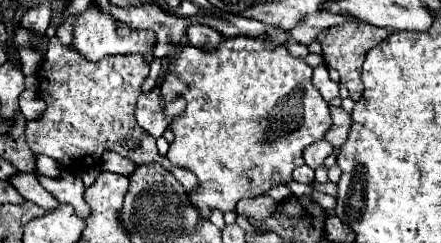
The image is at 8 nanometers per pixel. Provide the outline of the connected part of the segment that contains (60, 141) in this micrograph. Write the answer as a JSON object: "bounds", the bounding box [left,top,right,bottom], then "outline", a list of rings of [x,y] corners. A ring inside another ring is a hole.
{"bounds":[27,36,173,172],"outline":[[[57,36],[49,40],[49,48],[45,60],[39,70],[39,94],[47,104],[45,114],[39,120],[27,122],[27,144],[35,154],[47,154],[59,162],[59,166],[67,172],[83,172],[85,166],[95,164],[105,150],[113,150],[135,164],[145,162],[161,162],[167,170],[172,171],[173,164],[157,154],[155,138],[149,138],[145,130],[141,130],[133,118],[137,96],[141,94],[141,84],[149,74],[149,66],[141,54],[125,54],[125,56],[107,56],[99,62],[83,60],[73,48],[61,46]]]}

